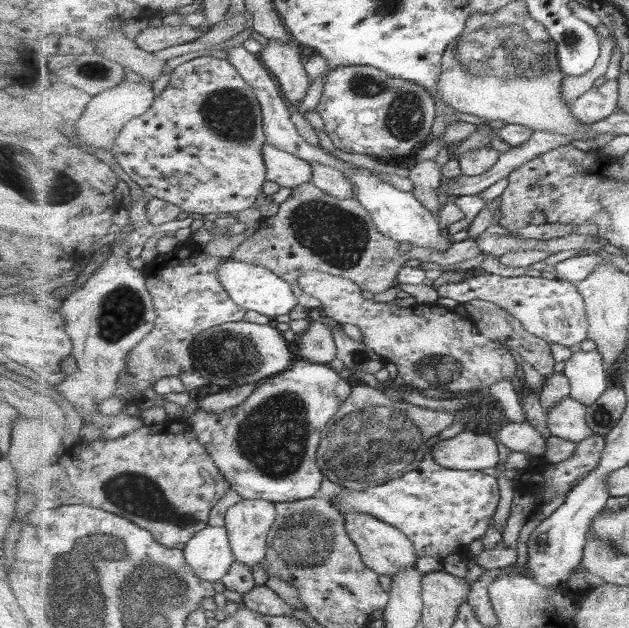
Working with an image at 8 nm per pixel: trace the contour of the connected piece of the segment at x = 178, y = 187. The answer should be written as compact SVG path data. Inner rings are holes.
M204 55L173 70L160 86L151 109L128 123L111 153L149 198L167 201L187 213L235 215L243 209L256 208L257 195L262 193L263 183L268 181L266 159L263 158L266 143L262 105L254 87L228 58Z

